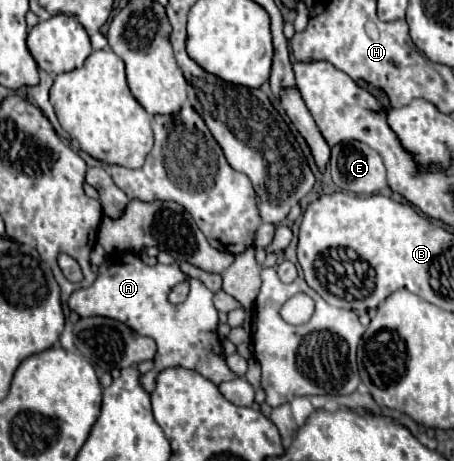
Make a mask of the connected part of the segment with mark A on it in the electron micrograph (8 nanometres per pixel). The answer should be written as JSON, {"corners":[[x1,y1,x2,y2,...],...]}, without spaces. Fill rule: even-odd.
{"corners":[[109,255,97,271,97,279,91,287,75,291,69,299,69,309,79,317,103,315,109,319,117,319,137,331,139,335,147,335,157,343,157,355,153,359,153,369,141,375,141,387,151,393,155,387,155,377,159,371,167,367,187,367,199,371,203,377,211,379,215,385,223,381,237,379,239,375,227,367,221,341,217,337,215,325,219,325,217,309,213,307,213,293,199,281,187,277,177,263,173,265,145,265,139,255],[189,279,189,295,185,303,171,305,167,293,175,287,175,281]]}

